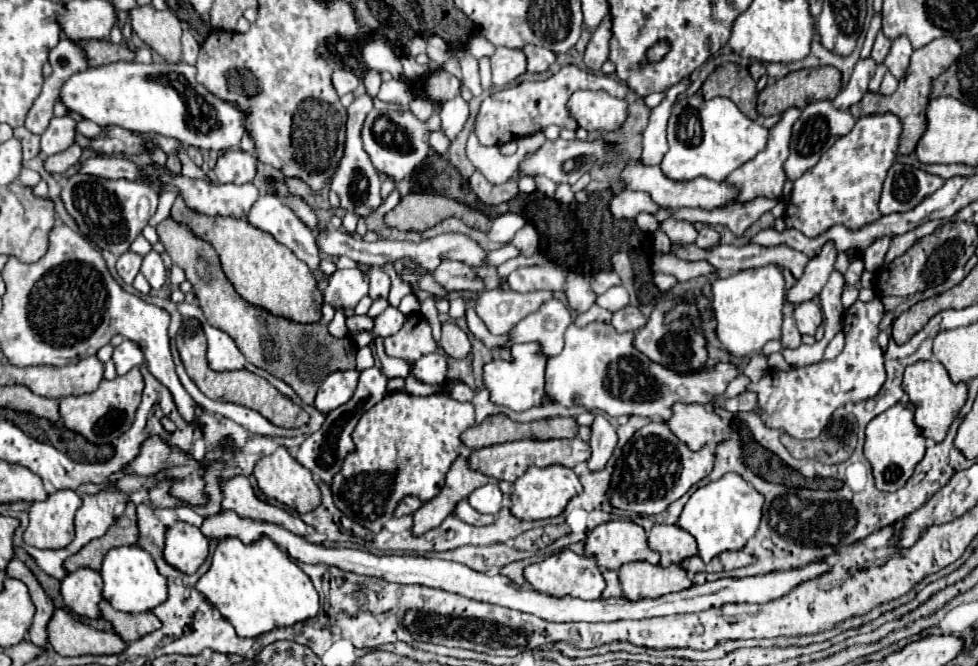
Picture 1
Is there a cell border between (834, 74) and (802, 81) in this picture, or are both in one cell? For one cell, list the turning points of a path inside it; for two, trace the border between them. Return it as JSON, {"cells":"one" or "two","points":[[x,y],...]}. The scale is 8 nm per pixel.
{"cells":"one","points":[[817,80]]}

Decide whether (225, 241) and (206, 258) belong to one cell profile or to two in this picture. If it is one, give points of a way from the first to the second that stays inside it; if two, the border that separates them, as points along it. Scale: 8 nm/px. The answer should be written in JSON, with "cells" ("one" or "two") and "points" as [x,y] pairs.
{"cells":"two","points":[[185,225],[190,228],[194,235],[201,237],[204,241],[208,241],[208,243],[214,246],[216,253],[219,255],[222,269],[234,287]]}

